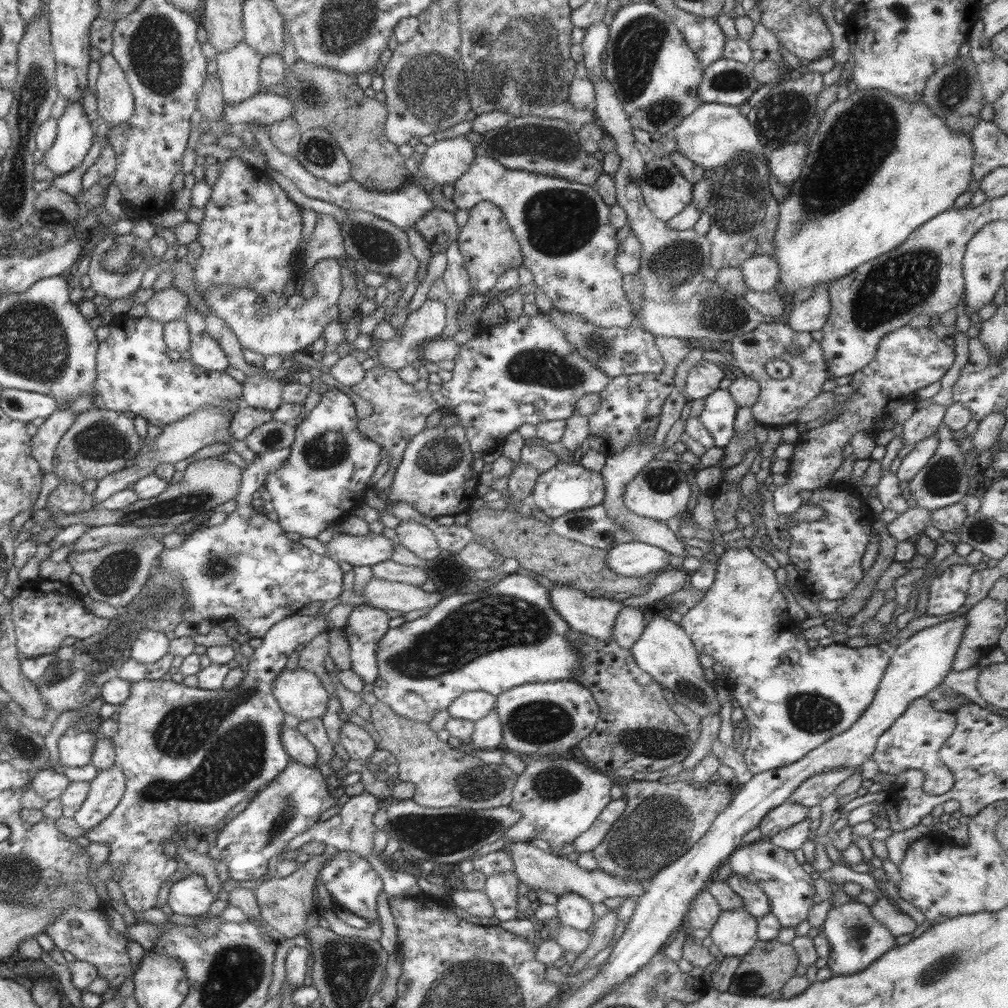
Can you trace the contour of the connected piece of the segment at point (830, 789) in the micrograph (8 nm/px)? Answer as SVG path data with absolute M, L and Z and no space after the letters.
M860 768L832 769L815 774L813 777L801 782L801 785L789 796L789 802L802 804L807 808L815 806L828 794L834 793L835 788L857 770L860 770Z

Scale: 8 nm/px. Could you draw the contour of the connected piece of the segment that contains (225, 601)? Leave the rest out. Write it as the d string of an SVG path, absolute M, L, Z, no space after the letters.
M289 447L255 453L253 461L242 471L240 489L233 499L235 507L227 513L225 520L219 525L193 530L178 548L161 550L158 558L162 571L175 575L186 592L186 605L190 609L184 612L182 622L188 628L196 626L203 618L209 618L215 623L234 619L237 625L248 630L249 637L261 639L273 624L283 617L296 614L302 606L309 602L325 602L341 593L343 572L335 559L318 556L303 544L289 540L285 535L286 531L277 521L269 520L257 509L251 508L250 495L255 490L261 490L265 477L281 466L288 454Z

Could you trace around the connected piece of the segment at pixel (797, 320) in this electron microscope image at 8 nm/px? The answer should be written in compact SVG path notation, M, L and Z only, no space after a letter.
M819 284L808 300L791 306L785 324L795 332L815 332L827 323L830 312L830 302L826 284Z

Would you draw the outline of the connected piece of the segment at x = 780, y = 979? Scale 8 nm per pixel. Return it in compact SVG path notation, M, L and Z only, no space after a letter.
M777 939L756 940L751 950L744 954L734 970L731 982L727 991L731 994L740 994L743 996L767 995L773 990L779 990L788 978L795 975L795 966L798 964L798 958L789 943L781 943Z

